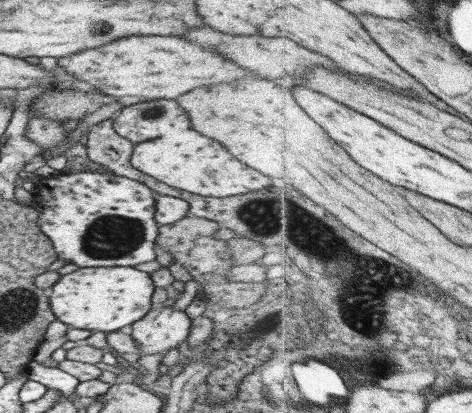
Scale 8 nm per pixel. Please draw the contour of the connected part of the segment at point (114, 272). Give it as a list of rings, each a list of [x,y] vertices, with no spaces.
[[[126,266],[78,268],[60,276],[48,291],[49,310],[69,328],[92,332],[119,331],[122,326],[143,318],[151,306],[155,285],[147,272]]]

